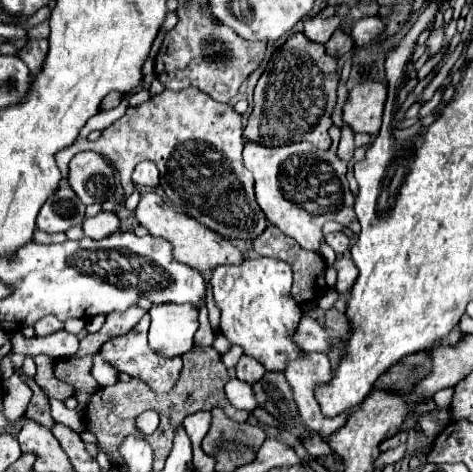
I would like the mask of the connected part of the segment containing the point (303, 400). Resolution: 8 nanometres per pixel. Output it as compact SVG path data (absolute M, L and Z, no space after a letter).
M304 352L286 364L284 376L292 388L294 402L300 412L300 420L306 428L316 430L322 436L328 436L330 432L338 430L346 424L348 414L342 414L342 418L322 418L322 412L318 410L318 402L314 398L314 386L318 382L328 382L332 374L330 360L322 352Z

